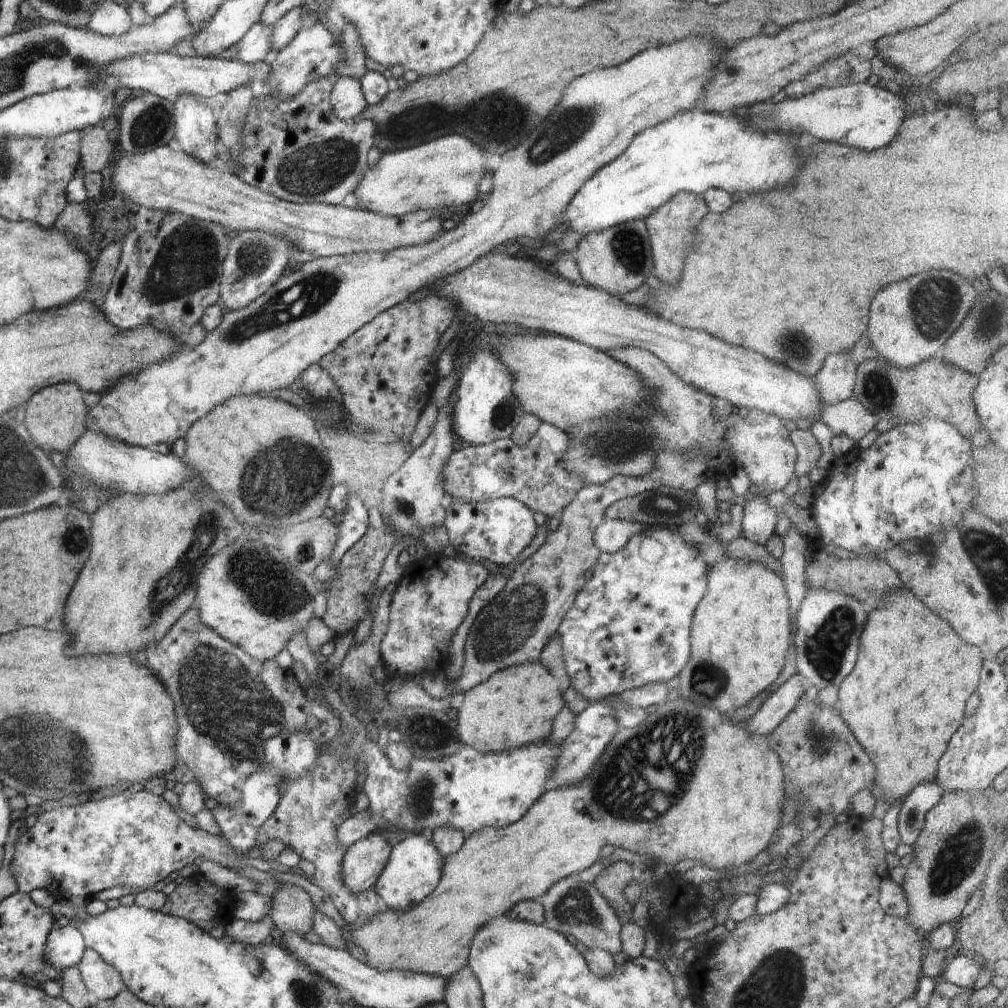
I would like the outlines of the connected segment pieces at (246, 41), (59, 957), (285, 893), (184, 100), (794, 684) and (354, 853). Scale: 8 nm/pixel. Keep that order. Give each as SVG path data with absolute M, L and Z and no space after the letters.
M259 21L252 25L236 44L234 59L252 64L267 61L274 53L271 45L271 25Z
M72 924L60 928L56 926L46 942L45 960L55 970L63 972L71 967L78 967L85 955L84 936Z
M290 883L282 884L270 899L270 906L273 924L284 934L305 936L313 930L317 909L302 888Z
M180 95L173 101L174 140L172 145L202 163L209 163L220 152L216 120L211 109L200 98Z
M796 674L760 706L760 710L746 722L747 732L751 736L768 736L787 714L794 709L799 700L807 694L802 690L802 676Z
M379 831L348 847L341 865L343 886L354 895L375 887L388 863L391 848Z

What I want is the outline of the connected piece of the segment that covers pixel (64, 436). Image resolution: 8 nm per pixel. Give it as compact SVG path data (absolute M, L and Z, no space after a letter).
M59 383L43 389L29 399L23 424L33 442L46 454L60 452L68 455L89 428L86 428L86 406L80 387L73 383Z

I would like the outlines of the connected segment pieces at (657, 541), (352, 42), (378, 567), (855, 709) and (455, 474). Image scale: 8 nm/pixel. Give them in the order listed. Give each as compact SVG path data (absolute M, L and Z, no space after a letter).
M666 527L644 528L643 532L635 534L621 550L616 553L601 553L598 561L594 564L594 574L590 580L585 581L582 589L578 592L572 607L566 612L562 623L557 631L561 642L565 670L568 674L570 685L582 698L590 702L604 701L609 697L616 697L628 690L641 688L651 683L674 683L676 674L684 668L684 664L690 658L690 636L692 614L696 611L700 600L707 594L708 564L693 547L686 545L676 530Z
M351 21L346 22L342 31L343 62L350 68L350 77L359 82L368 72L365 67L365 51L359 40L359 31Z
M370 508L367 510L367 514L369 526L366 534L344 554L337 566L335 580L330 582L326 588L328 611L322 620L336 634L350 630L352 627L356 628L358 622L364 619L368 607L366 603L367 593L383 572L386 558L398 541L394 532L387 528L377 508Z
M902 587L896 591L891 591L886 597L882 607L870 611L859 641L858 662L854 669L838 687L838 710L841 718L852 732L854 739L866 752L870 761L875 767L874 791L882 794L888 806L894 806L902 801L917 785L921 783L932 783L937 781L937 767L939 759L947 750L948 742L954 732L961 726L965 716L966 700L977 691L979 673L984 659L981 658L981 651L977 647L966 645L952 630L951 627L932 611L930 611L916 596Z
M542 423L532 439L522 447L509 437L478 447L470 445L454 450L443 469L443 493L462 503L513 497L526 504L532 513L541 512L547 518L559 516L584 486L574 474L562 469L561 455L568 443L566 432Z

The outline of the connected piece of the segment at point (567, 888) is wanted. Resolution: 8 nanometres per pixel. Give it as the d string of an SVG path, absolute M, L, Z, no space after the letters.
M576 874L560 880L553 885L540 902L545 924L548 929L562 934L564 937L574 936L578 942L586 945L588 949L603 949L610 955L623 951L621 940L622 925L616 912L610 904L598 893L594 884L581 882Z

